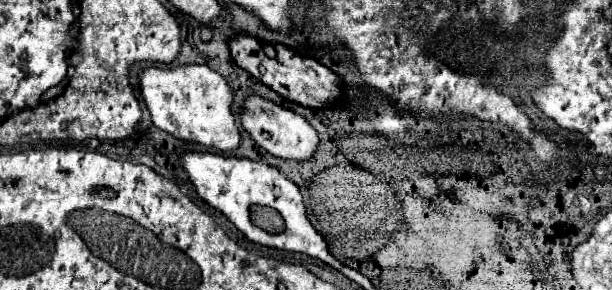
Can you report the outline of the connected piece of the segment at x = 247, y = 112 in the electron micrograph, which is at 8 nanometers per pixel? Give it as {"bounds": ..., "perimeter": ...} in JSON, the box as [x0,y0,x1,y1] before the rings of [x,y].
{"bounds":[242,95,320,161],"perimeter":[[[252,95],[244,101],[242,105],[242,127],[252,135],[252,139],[264,147],[268,153],[282,157],[282,159],[294,159],[294,161],[306,161],[312,159],[320,139],[318,139],[318,131],[298,113],[284,109],[264,97]]]}

